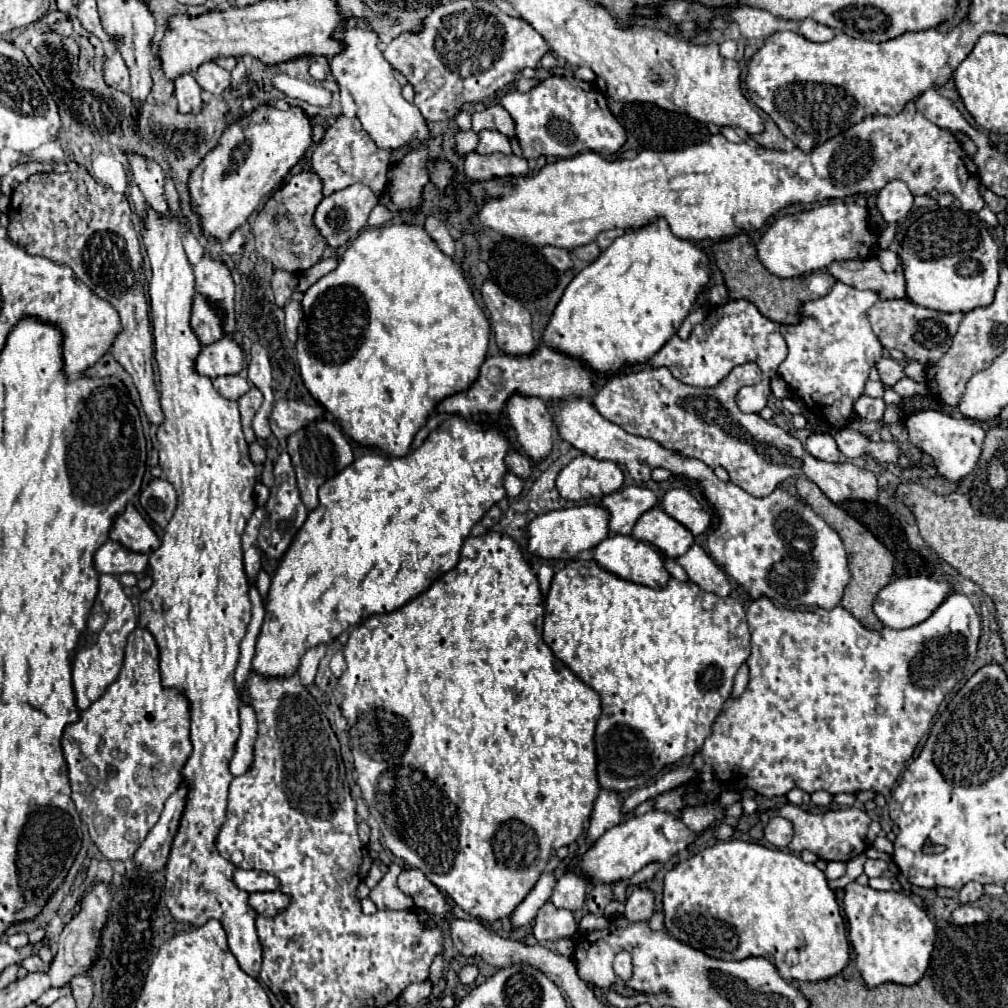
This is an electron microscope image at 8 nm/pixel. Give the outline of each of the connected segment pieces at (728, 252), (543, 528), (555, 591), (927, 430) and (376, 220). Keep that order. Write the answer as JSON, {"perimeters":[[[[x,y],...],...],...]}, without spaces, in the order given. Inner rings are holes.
{"perimeters":[[[[737,234],[729,240],[717,242],[713,246],[713,256],[719,264],[719,270],[723,272],[725,286],[729,290],[729,296],[733,300],[749,300],[759,308],[759,312],[777,322],[777,324],[797,324],[801,320],[801,306],[809,300],[817,300],[819,296],[813,294],[807,284],[801,278],[775,278],[757,258],[755,244],[747,234]]],[[[591,502],[541,514],[535,520],[531,520],[527,526],[529,550],[547,560],[573,558],[577,552],[591,550],[593,546],[597,546],[603,538],[607,538],[607,534],[609,534],[609,512],[605,506]]],[[[573,560],[571,564],[567,564],[563,570],[559,570],[553,576],[551,588],[549,588],[549,594],[547,594],[547,600],[545,600],[543,640],[559,660],[563,660],[585,684],[589,684],[601,696],[601,718],[599,718],[597,730],[595,730],[597,780],[599,780],[601,788],[613,790],[613,792],[627,792],[627,790],[633,790],[633,788],[653,784],[659,778],[659,774],[665,766],[677,764],[681,758],[695,756],[697,752],[701,752],[703,742],[711,736],[711,728],[715,724],[717,714],[721,712],[725,700],[731,694],[733,678],[735,678],[737,670],[741,668],[741,664],[747,662],[747,658],[751,654],[749,652],[749,626],[747,626],[747,618],[745,618],[745,608],[739,600],[735,600],[731,596],[719,598],[717,594],[701,590],[691,580],[679,582],[675,578],[669,578],[665,588],[653,590],[653,588],[647,588],[647,586],[641,586],[641,584],[621,580],[621,578],[609,574],[609,572],[603,572],[597,566],[595,560]]],[[[927,410],[927,412],[907,416],[905,426],[909,430],[909,442],[921,448],[923,452],[927,452],[935,460],[935,466],[941,478],[949,482],[957,482],[973,472],[985,440],[985,430],[979,424],[967,418],[953,418],[943,412]]],[[[377,204],[377,206],[373,208],[367,224],[369,224],[369,226],[383,226],[385,222],[391,222],[391,220],[395,220],[395,218],[399,218],[399,216],[401,216],[401,210],[389,210],[389,208],[385,208],[383,204]]]]}

